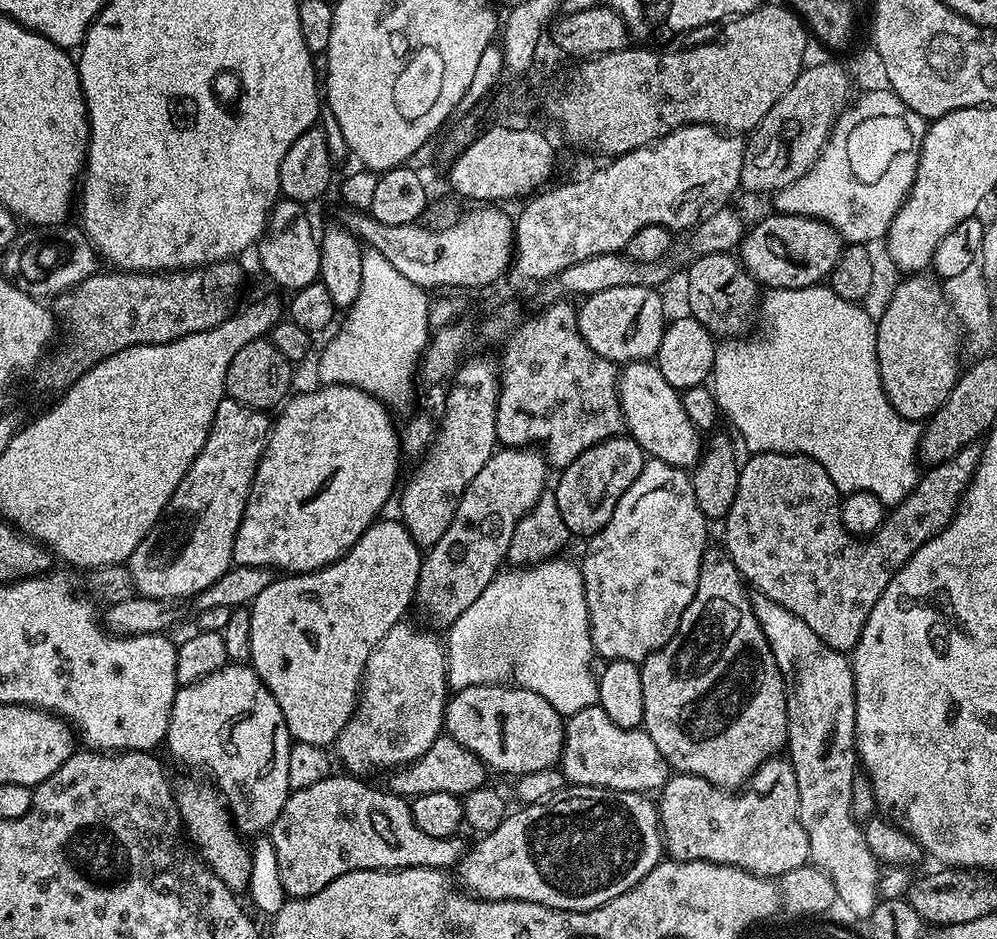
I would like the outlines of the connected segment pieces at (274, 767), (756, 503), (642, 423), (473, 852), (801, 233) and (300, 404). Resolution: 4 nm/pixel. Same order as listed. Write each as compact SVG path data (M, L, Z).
M229 662L198 682L177 687L166 748L182 763L192 768L209 768L216 775L215 787L224 797L233 821L243 835L269 831L288 801L288 767L293 743L286 718L282 718L282 710L278 702L274 702L274 694L270 694L262 678L258 678L247 663Z
M967 444L954 458L941 464L933 464L916 481L914 490L906 494L901 504L895 505L885 515L882 526L867 538L851 536L840 517L842 493L830 482L830 474L809 456L797 456L794 452L758 452L743 461L738 478L738 494L734 494L734 506L722 521L728 557L740 571L740 575L759 595L774 598L780 606L786 606L826 646L845 654L855 648L874 602L882 598L882 590L890 586L890 578L932 536L937 536L956 517L960 499L974 478L980 461L981 445Z
M634 360L619 369L618 383L620 385L620 408L624 412L624 422L627 435L638 442L651 459L661 460L675 468L691 470L700 461L702 455L702 433L690 422L690 414L686 414L683 395L666 378L662 378L662 370L658 370L655 362Z
M565 786L550 798L539 800L536 804L525 804L509 811L508 817L498 826L498 830L483 833L476 845L469 847L464 856L460 859L458 873L460 872L459 883L473 896L479 896L481 900L521 900L522 902L534 902L538 906L557 908L567 912L585 912L591 908L602 906L610 902L610 898L618 898L618 894L626 894L630 886L642 882L654 866L658 866L665 855L666 847L664 834L660 826L660 813L655 799L649 798L642 792L619 792L609 788L595 788L594 786Z
M768 214L745 231L738 245L738 259L765 289L801 288L827 281L845 247L839 233L826 222L809 216Z
M325 384L314 389L313 392L299 393L293 395L279 409L280 417L275 417L268 434L268 444L264 448L264 453L260 455L260 465L256 467L256 477L252 483L252 493L248 496L248 501L244 507L244 517L238 526L238 534L234 538L234 550L232 559L236 564L249 564L250 566L262 566L273 570L283 570L288 574L299 574L302 572L316 572L319 568L326 567L340 560L351 550L354 542L362 538L362 534L376 523L380 512L388 504L388 499L397 491L396 475L400 472L400 460L402 461L402 436L392 425L392 416L385 403L376 399L368 392L346 384Z

